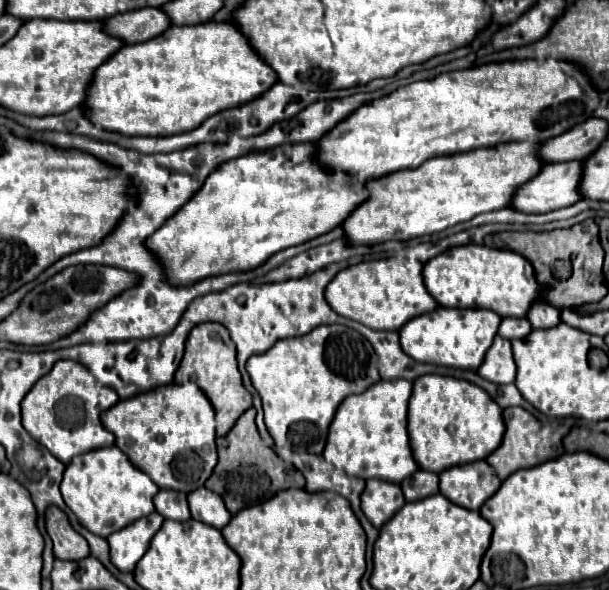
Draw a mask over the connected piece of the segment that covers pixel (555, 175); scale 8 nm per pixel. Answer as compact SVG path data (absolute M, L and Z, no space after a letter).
M562 162L562 164L546 164L542 166L542 170L530 178L528 182L524 182L512 196L510 208L522 214L546 214L552 210L560 210L566 206L572 206L574 202L578 202L582 196L578 194L578 176L582 176L580 170L580 162Z

